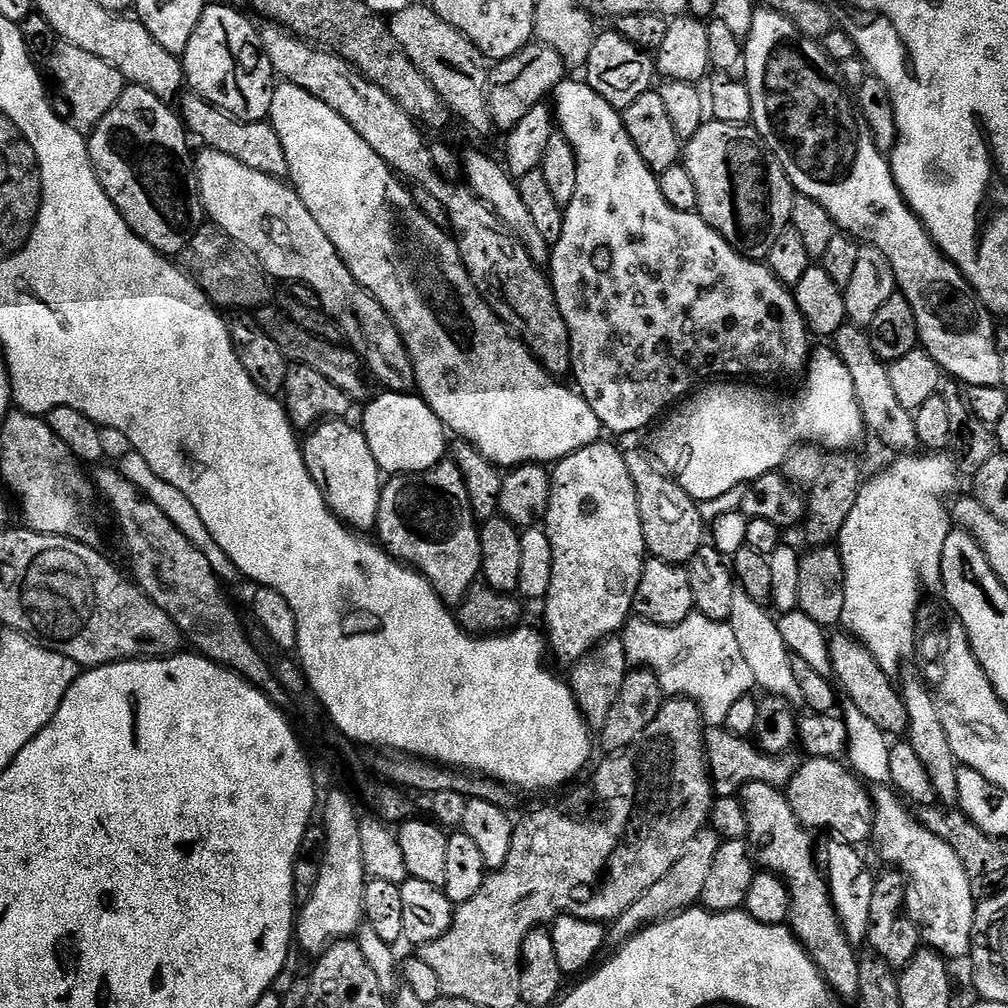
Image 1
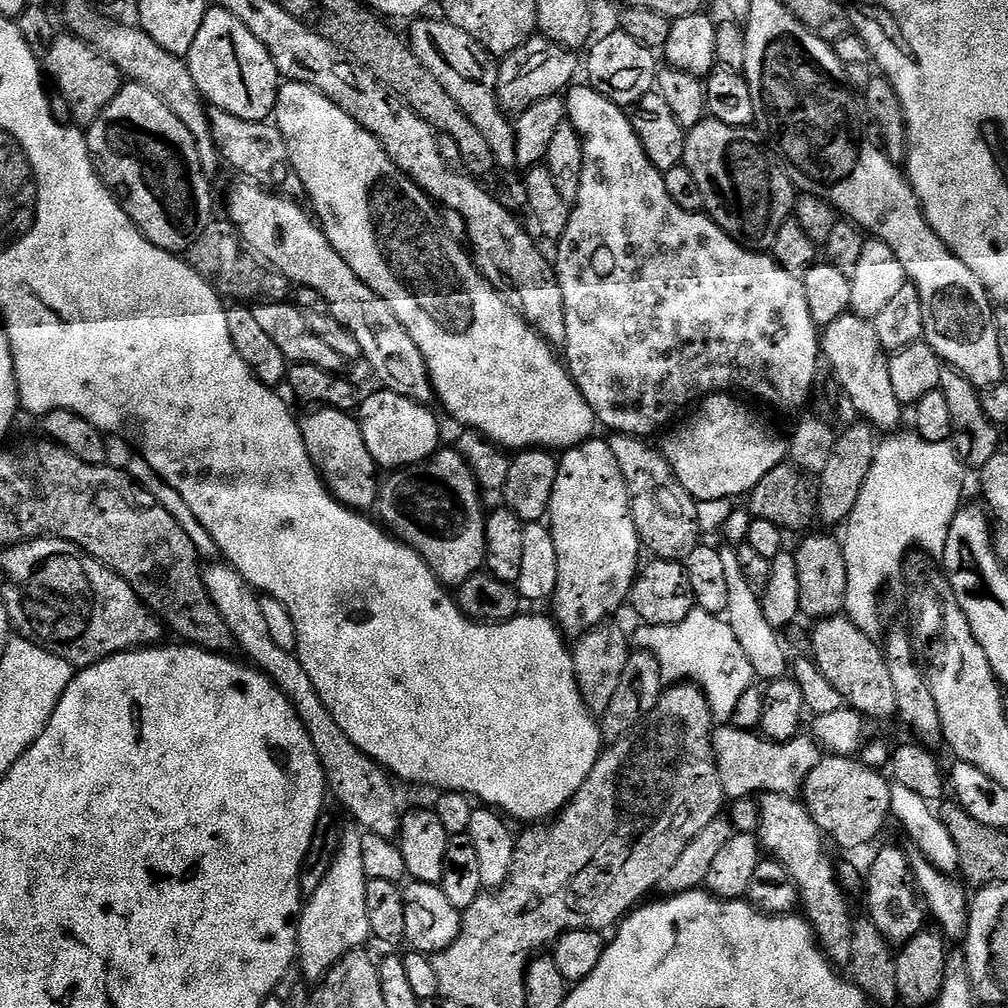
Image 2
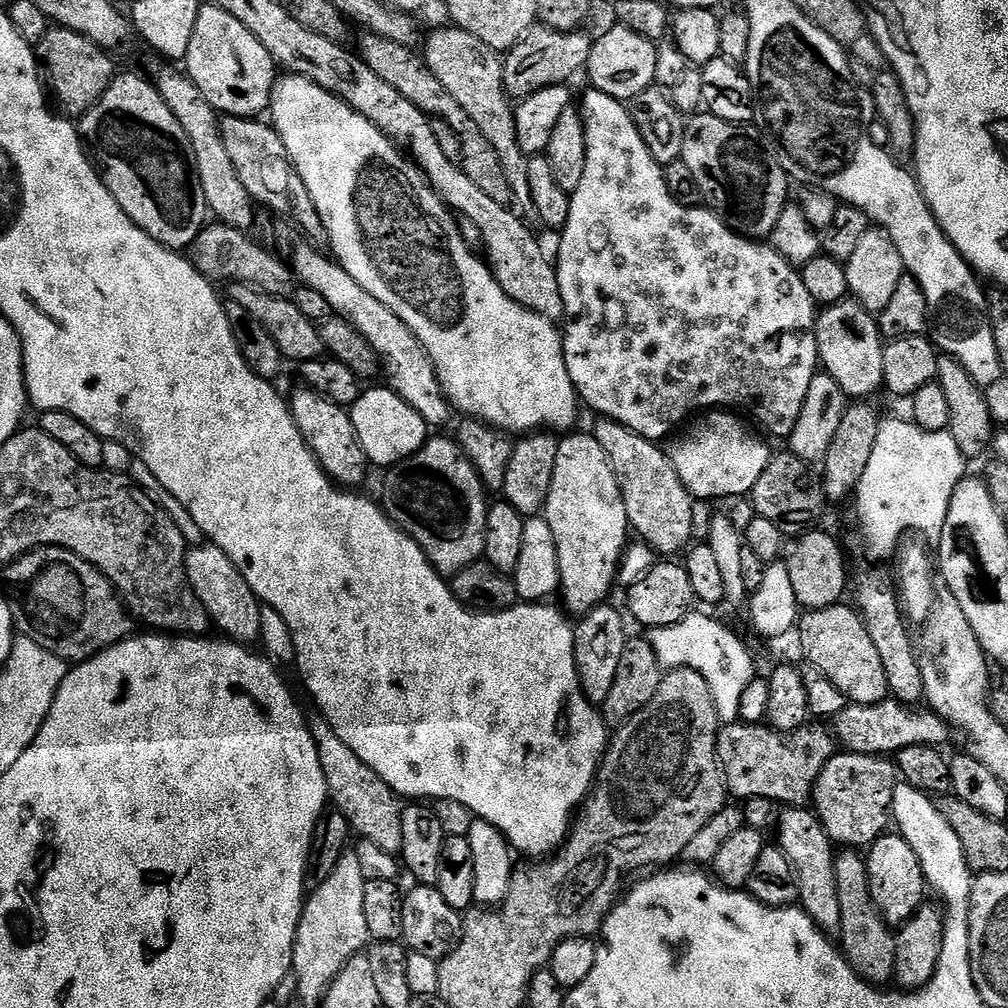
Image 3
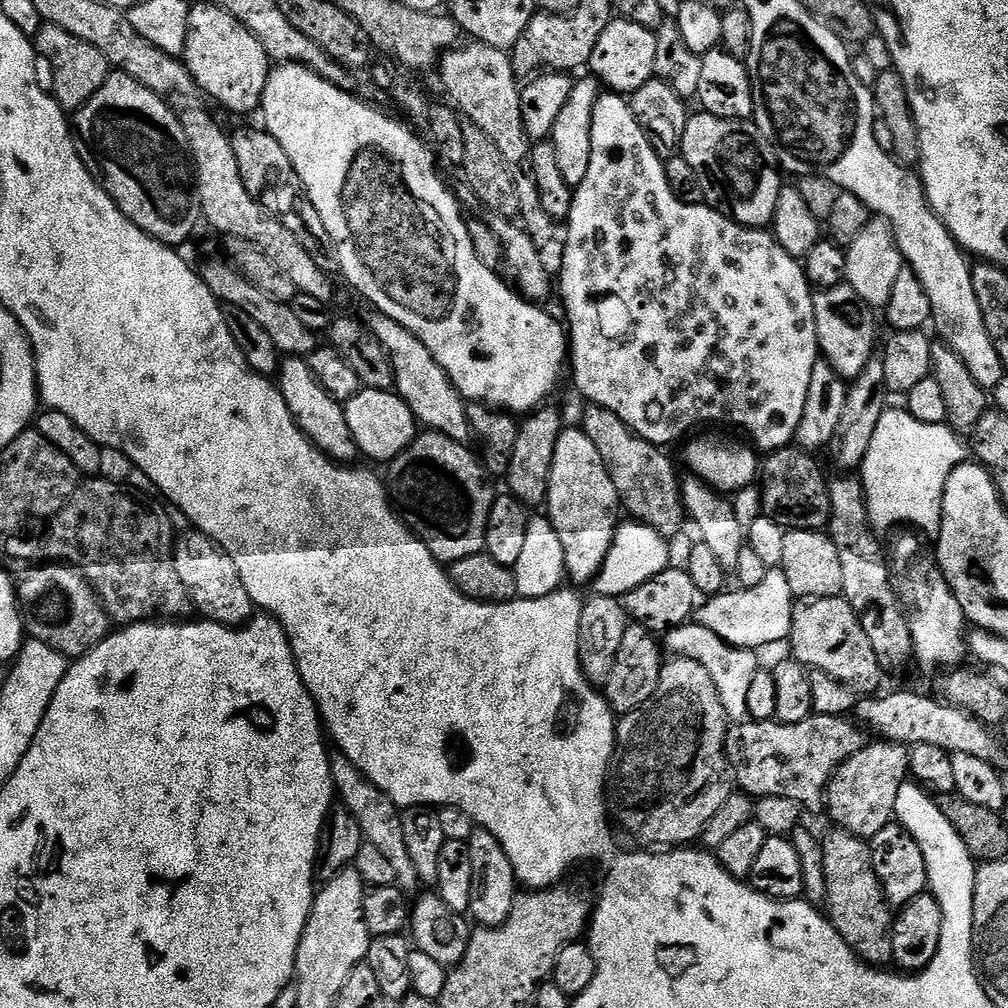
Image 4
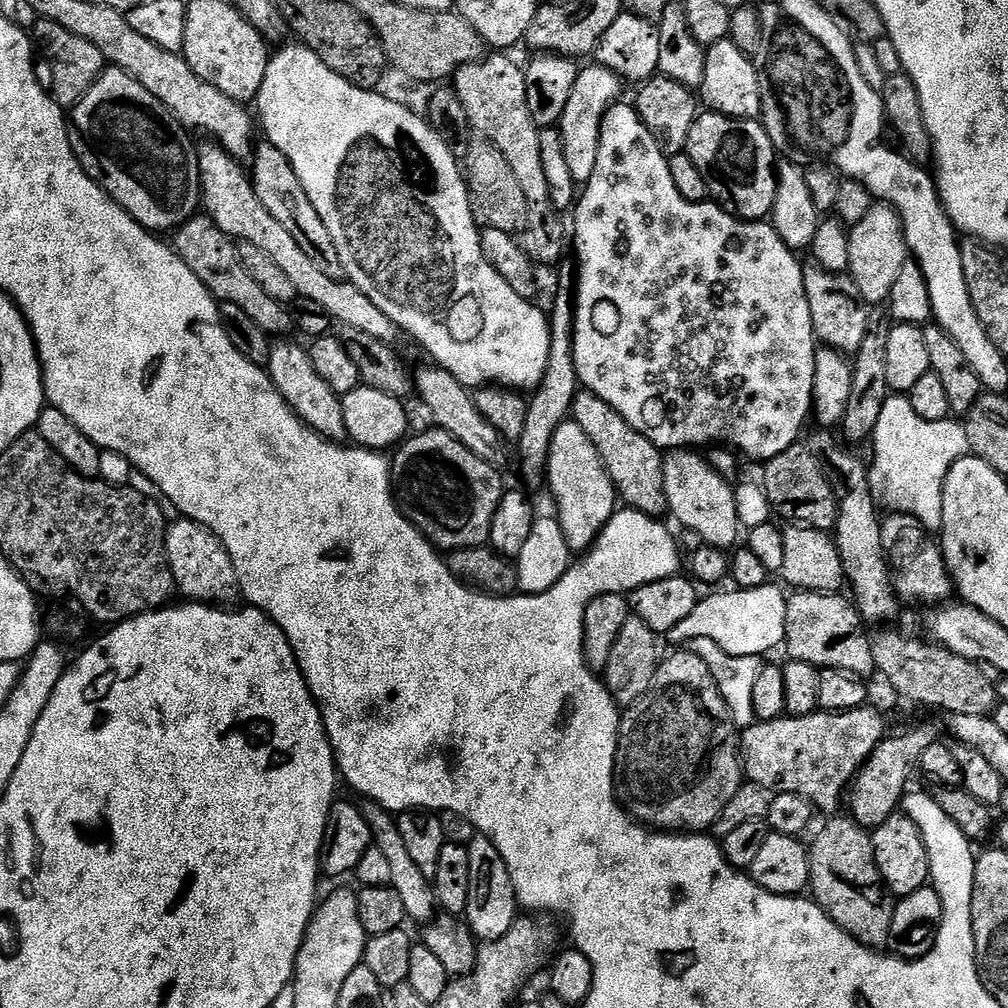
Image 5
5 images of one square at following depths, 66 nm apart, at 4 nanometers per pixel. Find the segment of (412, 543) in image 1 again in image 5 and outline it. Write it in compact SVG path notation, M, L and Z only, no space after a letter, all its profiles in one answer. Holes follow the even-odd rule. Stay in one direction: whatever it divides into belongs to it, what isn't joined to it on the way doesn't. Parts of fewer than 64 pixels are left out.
M433 427L431 431L420 432L417 436L409 435L395 449L396 457L391 457L392 490L400 513L441 553L449 554L487 545L490 522L494 522L494 510L498 510L498 502L502 502L506 491L504 480L496 473L499 471L493 465L478 458L478 454L466 450L466 446L458 442L458 438L442 428Z

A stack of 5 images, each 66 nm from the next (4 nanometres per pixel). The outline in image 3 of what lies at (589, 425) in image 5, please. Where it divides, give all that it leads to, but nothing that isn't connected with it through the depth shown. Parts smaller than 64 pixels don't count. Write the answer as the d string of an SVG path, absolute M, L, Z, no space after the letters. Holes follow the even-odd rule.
M600 418L595 422L596 441L602 450L606 450L606 458L610 458L610 466L622 490L629 529L635 535L637 532L640 535L637 537L653 553L660 555L661 552L664 558L679 557L693 543L692 531L696 528L697 505L694 497L686 490L682 478L678 478L678 470L674 470L667 451L659 443L639 436L617 420Z

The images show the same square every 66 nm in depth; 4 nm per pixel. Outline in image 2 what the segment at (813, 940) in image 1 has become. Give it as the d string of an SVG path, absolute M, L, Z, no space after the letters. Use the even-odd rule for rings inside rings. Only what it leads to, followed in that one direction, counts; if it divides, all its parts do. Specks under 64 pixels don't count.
M765 792L759 797L758 803L760 806L758 839L761 849L771 859L786 866L790 878L794 878L796 889L800 892L800 908L824 955L833 965L847 966L854 942L854 915L852 916L852 908L848 905L849 893L840 883L837 869L835 867L832 869L832 864L824 853L825 833L820 831L808 809L796 796Z

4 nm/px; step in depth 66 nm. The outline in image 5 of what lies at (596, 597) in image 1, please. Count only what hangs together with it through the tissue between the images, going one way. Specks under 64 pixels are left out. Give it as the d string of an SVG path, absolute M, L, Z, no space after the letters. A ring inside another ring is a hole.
M571 418L558 426L554 442L550 442L546 488L552 491L556 499L554 516L560 521L562 534L566 534L568 548L573 554L587 553L595 545L600 531L618 511L618 497L598 450L594 450L594 442L586 438L582 426L578 426Z

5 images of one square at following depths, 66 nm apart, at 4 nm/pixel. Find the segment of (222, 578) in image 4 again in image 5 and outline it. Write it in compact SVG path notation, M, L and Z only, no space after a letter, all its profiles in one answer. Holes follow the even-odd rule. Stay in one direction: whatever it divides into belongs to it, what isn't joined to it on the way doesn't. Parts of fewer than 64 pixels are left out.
M187 518L171 521L168 524L168 533L166 534L166 558L172 571L172 577L176 583L177 593L185 601L198 604L211 604L213 606L228 606L232 599L240 596L240 583L238 574L234 570L234 562L219 540L205 524L199 524Z

